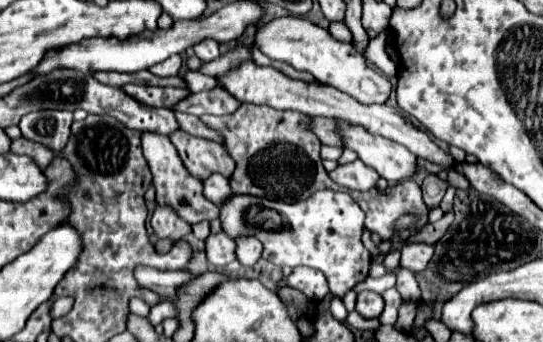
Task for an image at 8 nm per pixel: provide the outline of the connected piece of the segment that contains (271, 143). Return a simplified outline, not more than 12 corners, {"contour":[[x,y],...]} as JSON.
{"contour":[[241,103],[201,119],[235,193],[297,203],[341,191],[307,115]]}

